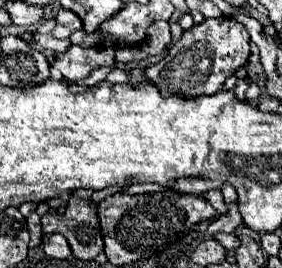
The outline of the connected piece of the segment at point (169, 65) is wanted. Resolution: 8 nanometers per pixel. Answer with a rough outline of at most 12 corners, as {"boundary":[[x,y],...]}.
{"boundary":[[232,17],[184,31],[144,69],[164,97],[214,95],[248,63]]}

